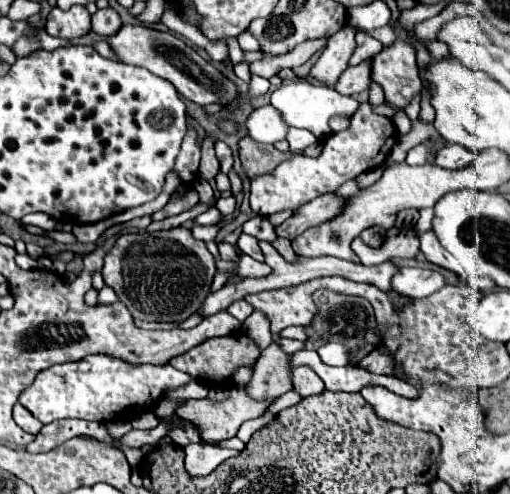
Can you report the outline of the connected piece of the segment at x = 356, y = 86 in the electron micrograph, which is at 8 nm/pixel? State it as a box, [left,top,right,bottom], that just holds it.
[336,58,370,96]

